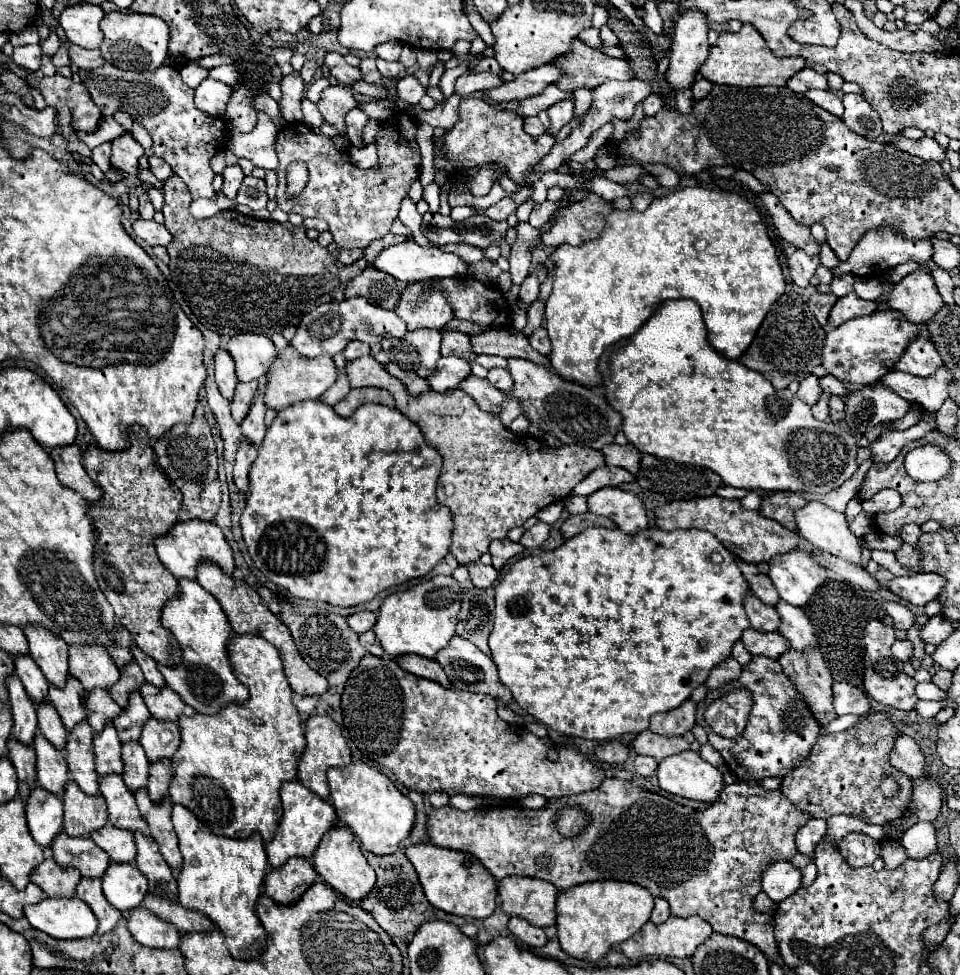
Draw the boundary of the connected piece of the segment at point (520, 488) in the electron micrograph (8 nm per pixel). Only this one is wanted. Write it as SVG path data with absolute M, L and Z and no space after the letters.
M371 356L347 362L347 376L351 388L377 386L389 390L397 402L397 410L419 424L425 442L443 456L437 500L451 510L453 542L449 552L459 564L477 562L481 554L489 550L491 540L507 538L513 526L523 526L523 522L541 508L567 498L587 472L605 464L605 456L587 446L571 444L551 448L529 434L519 438L501 424L497 414L483 412L477 402L459 388L447 392L429 390L413 396L403 382L391 376Z

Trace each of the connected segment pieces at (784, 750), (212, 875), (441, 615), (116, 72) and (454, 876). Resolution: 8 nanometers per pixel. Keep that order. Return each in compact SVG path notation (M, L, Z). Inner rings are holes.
M753 656L751 662L743 666L739 680L723 684L717 690L709 690L705 700L697 704L697 724L707 730L709 744L723 756L729 772L737 780L757 780L757 782L767 776L783 778L787 772L791 772L791 768L797 768L809 756L815 740L821 734L821 724L813 716L811 708L807 706L807 702L791 682L791 678L783 672L777 660L771 660L767 656ZM735 688L749 688L753 692L753 708L749 714L745 734L731 740L715 734L705 722L703 712L717 696Z
M173 804L173 828L177 832L179 838L179 850L183 854L183 868L179 872L179 904L187 910L197 910L203 912L207 918L211 918L211 922L225 934L225 942L229 952L239 958L239 954L243 950L249 950L249 946L253 948L263 948L267 946L267 936L265 936L265 928L257 918L257 898L261 894L261 886L263 880L267 876L267 856L265 856L265 848L263 848L263 840L259 834L249 836L247 840L231 840L231 838L219 838L215 834L211 834L211 830L201 824L187 808Z
M435 576L409 590L393 592L385 598L385 602L379 608L379 616L373 632L381 642L383 650L391 658L399 658L407 654L435 658L439 650L447 648L451 636L455 634L461 598L463 598L463 590L459 588L453 576Z
M111 64L91 70L87 82L83 82L91 92L93 102L101 108L103 116L113 116L115 110L125 110L133 120L141 122L149 136L153 138L153 152L165 160L177 176L189 186L193 198L213 198L215 190L211 186L215 172L211 170L211 156L215 150L227 148L229 132L223 120L203 116L193 104L193 90L183 84L179 70L171 66L161 66L155 72L125 72Z
M435 844L411 846L411 848L407 848L405 856L415 866L421 886L425 890L425 896L435 908L449 912L449 914L465 916L465 918L467 916L469 918L487 918L493 914L495 900L497 900L497 882L475 856L465 854L465 852L445 850Z

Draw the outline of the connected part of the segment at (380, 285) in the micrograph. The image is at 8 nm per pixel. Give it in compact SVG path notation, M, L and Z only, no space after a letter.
M367 266L357 278L353 278L345 288L345 298L363 296L371 304L381 306L385 310L395 310L399 302L399 286L393 276Z

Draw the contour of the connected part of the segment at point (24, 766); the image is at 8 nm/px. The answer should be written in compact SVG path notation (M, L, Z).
M11 740L9 760L13 762L19 776L19 798L27 802L31 790L37 786L37 770L35 770L35 750L23 748L17 740Z

